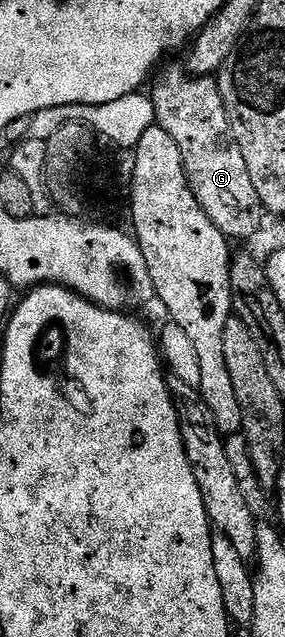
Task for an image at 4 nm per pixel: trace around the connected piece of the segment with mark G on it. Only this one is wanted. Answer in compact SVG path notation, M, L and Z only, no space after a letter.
M182 67L164 69L157 74L158 82L152 92L154 120L172 135L176 147L180 147L190 190L196 195L196 203L200 203L204 215L208 215L228 239L242 241L261 227L264 210L252 187L252 179L248 179L243 156L230 135L228 115L217 80L213 76L195 77Z

